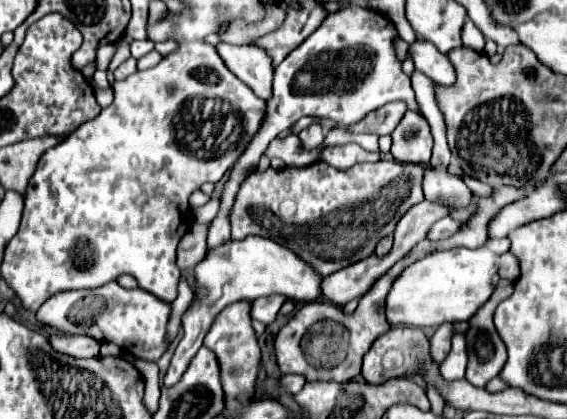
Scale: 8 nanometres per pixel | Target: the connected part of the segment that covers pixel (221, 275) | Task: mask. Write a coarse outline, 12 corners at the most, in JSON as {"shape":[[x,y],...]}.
{"shape":[[260,235],[208,249],[164,387],[224,305],[320,297],[322,277]]}

